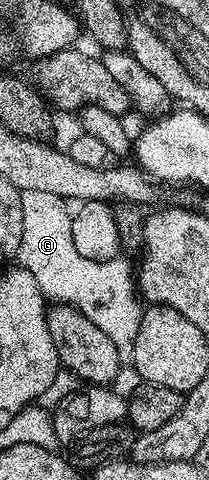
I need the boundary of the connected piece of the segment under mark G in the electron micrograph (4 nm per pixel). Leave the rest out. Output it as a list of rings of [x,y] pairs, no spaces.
[[[25,191],[21,194],[21,217],[23,228],[21,229],[21,245],[17,263],[20,268],[33,273],[33,281],[41,289],[41,293],[48,300],[59,305],[66,305],[79,310],[101,333],[105,333],[120,352],[130,352],[131,346],[135,343],[135,336],[139,328],[139,317],[141,314],[140,298],[137,296],[137,279],[133,274],[133,263],[127,257],[101,261],[89,261],[89,257],[81,257],[77,253],[77,245],[73,245],[73,225],[71,224],[72,212],[67,211],[68,204],[61,197],[53,193],[40,193],[38,191]]]

